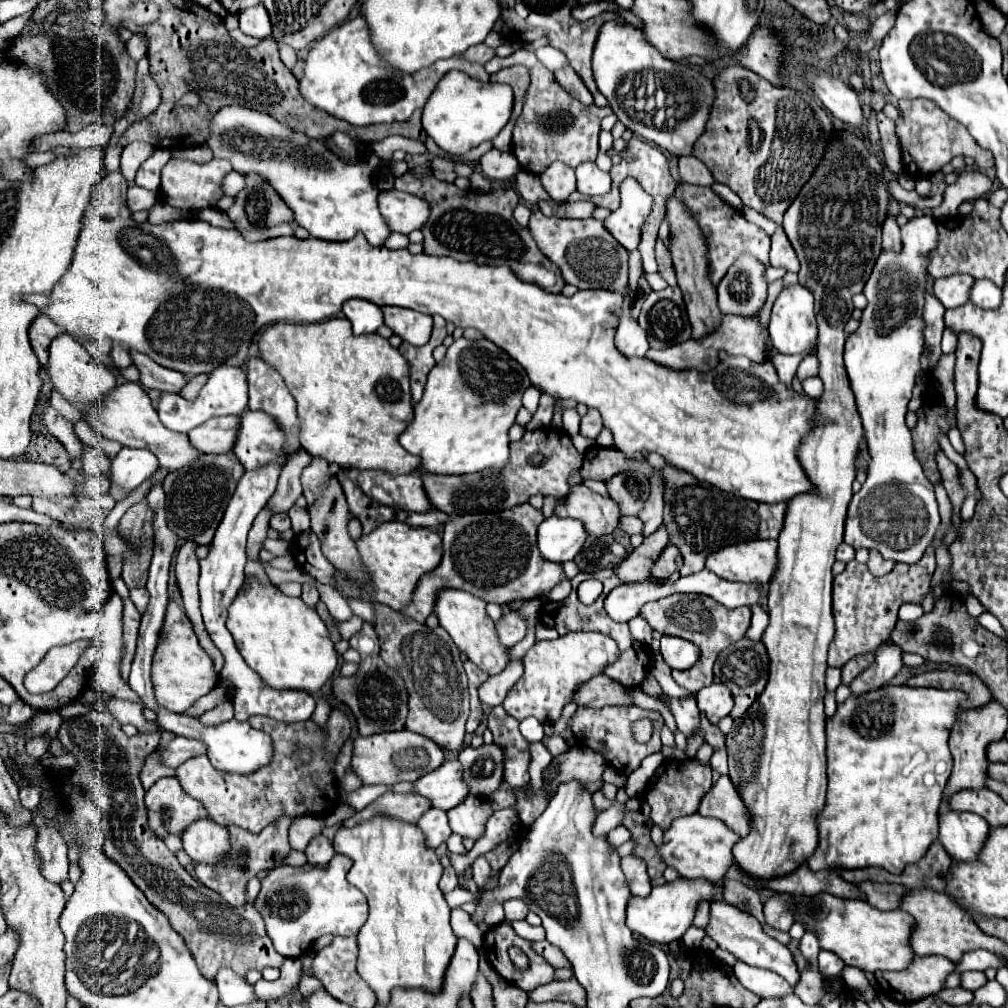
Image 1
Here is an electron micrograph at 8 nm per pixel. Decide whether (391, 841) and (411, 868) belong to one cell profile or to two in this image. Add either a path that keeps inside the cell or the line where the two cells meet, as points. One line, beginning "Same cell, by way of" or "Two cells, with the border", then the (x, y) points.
Same cell, by way of (405, 863)

